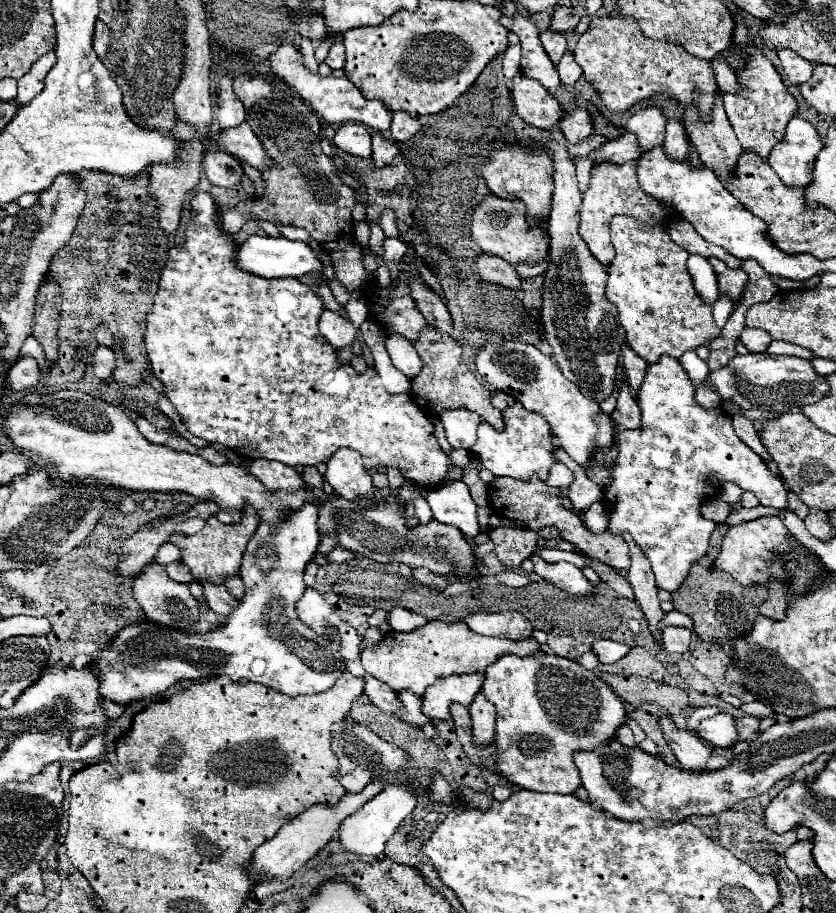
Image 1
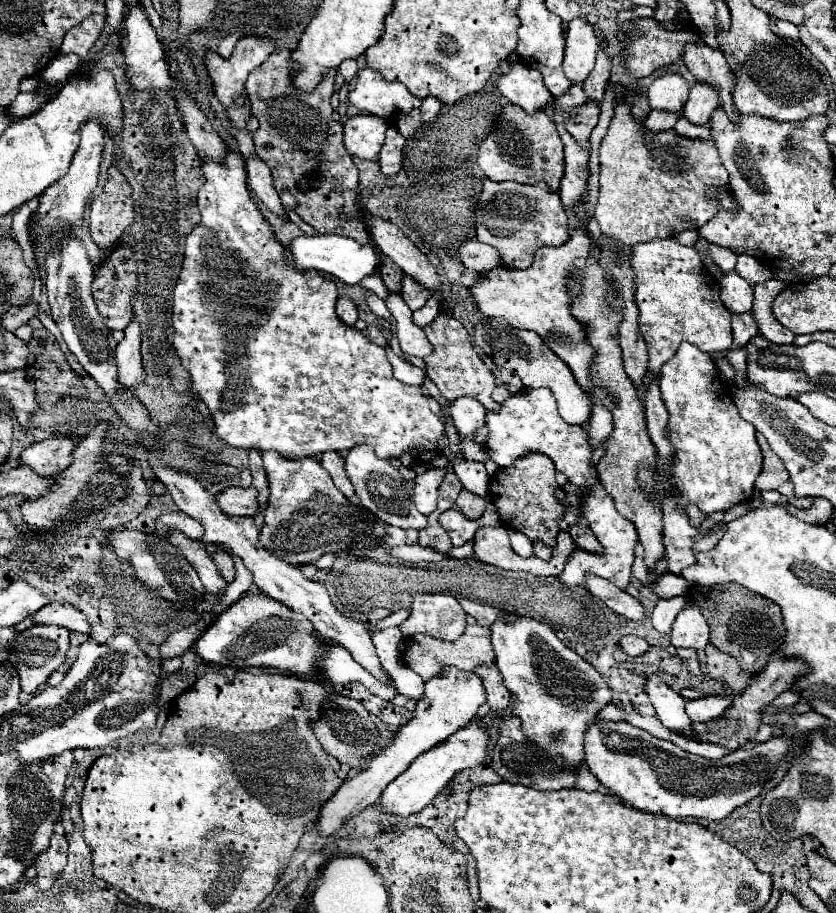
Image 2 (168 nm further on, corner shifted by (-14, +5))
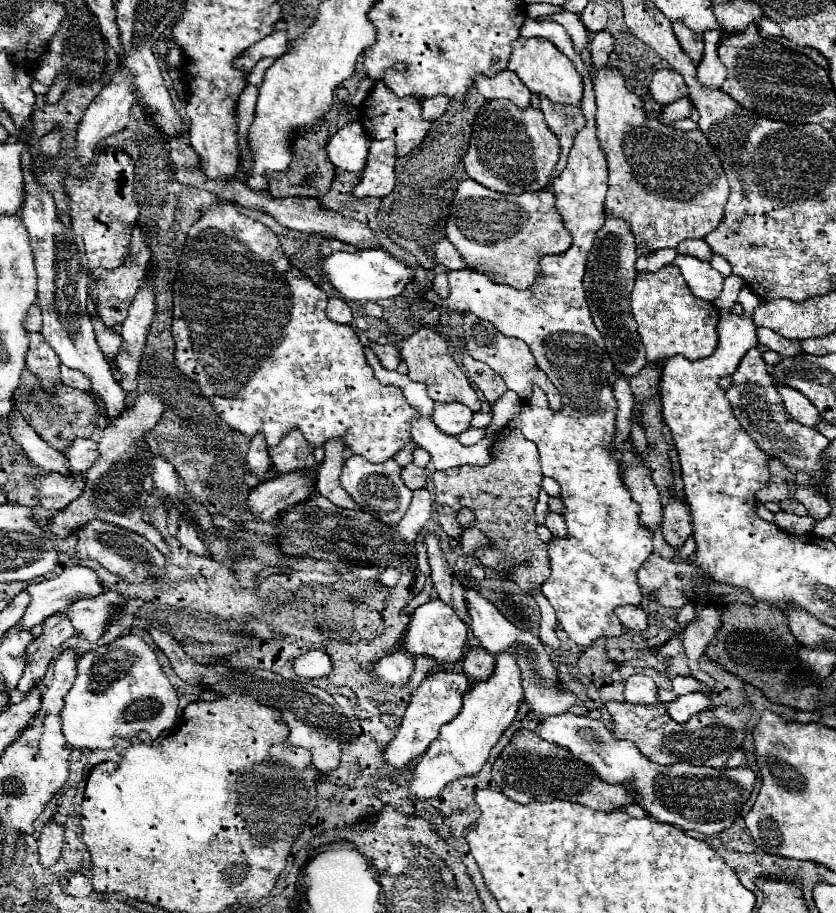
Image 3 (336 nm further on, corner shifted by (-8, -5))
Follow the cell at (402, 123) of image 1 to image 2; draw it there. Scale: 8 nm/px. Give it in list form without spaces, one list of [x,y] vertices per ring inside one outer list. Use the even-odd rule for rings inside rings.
[[[428,96],[428,98],[424,98],[424,100],[422,100],[422,106],[420,106],[424,122],[434,120],[434,118],[438,116],[438,112],[440,112],[440,106],[442,106],[442,102],[440,102],[436,96]]]

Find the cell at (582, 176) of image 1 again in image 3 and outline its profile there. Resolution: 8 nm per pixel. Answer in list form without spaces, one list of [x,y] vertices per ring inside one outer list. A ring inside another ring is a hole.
[[[540,96],[540,110],[544,114],[544,120],[546,120],[548,128],[560,140],[560,158],[562,158],[562,162],[555,166],[556,169],[548,183],[551,186],[553,179],[561,174],[561,170],[564,168],[564,164],[566,164],[566,156],[568,156],[568,152],[572,148],[574,136],[578,134],[580,128],[584,128],[584,112],[582,112],[580,106],[564,108],[562,104],[552,104],[544,96]]]

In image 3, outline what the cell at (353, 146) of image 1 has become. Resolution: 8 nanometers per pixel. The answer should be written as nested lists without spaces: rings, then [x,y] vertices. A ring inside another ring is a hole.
[[[354,120],[330,136],[326,146],[328,158],[338,170],[362,172],[364,160],[368,160],[368,140],[368,132],[364,132],[362,124]]]

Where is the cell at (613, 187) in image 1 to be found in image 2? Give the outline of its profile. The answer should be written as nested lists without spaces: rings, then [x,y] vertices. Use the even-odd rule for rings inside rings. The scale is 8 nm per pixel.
[[[616,104],[612,122],[600,144],[600,198],[594,208],[594,218],[598,220],[604,236],[632,246],[654,238],[674,238],[684,230],[698,230],[718,214],[718,200],[706,194],[710,186],[728,186],[728,172],[722,166],[712,138],[686,138],[674,130],[650,132],[632,116],[630,104]]]

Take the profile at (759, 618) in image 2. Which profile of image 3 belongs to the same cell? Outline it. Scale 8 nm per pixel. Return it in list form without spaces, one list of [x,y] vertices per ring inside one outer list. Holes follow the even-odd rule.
[[[714,604],[714,608],[720,612],[722,626],[716,630],[716,636],[706,646],[704,654],[726,668],[728,672],[736,674],[744,682],[760,688],[764,696],[776,704],[784,704],[796,710],[814,710],[818,704],[820,690],[816,686],[806,688],[788,688],[786,686],[786,674],[792,672],[792,666],[796,670],[796,658],[798,658],[798,642],[790,634],[788,618],[768,606],[768,604]]]

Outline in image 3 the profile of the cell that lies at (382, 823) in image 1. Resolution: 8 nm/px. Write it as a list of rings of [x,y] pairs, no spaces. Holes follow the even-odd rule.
[[[504,652],[496,658],[496,668],[490,680],[476,682],[464,694],[464,706],[460,714],[440,728],[440,736],[416,762],[412,770],[412,780],[408,782],[408,798],[430,800],[440,796],[440,792],[444,792],[444,788],[450,782],[456,782],[464,776],[476,776],[488,760],[488,754],[502,736],[502,732],[512,724],[516,710],[522,702],[522,694],[524,692],[520,684],[520,668],[516,666],[516,658],[512,656],[512,652]]]

